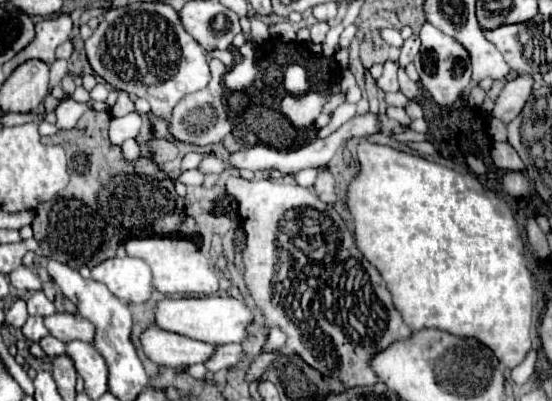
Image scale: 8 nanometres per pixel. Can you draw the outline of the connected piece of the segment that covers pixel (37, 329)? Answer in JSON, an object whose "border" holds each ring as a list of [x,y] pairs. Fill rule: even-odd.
{"border":[[[29,316],[27,322],[23,324],[21,332],[23,332],[23,336],[25,336],[29,342],[39,342],[43,336],[49,334],[49,330],[43,326],[43,318],[41,318],[41,316]]]}

